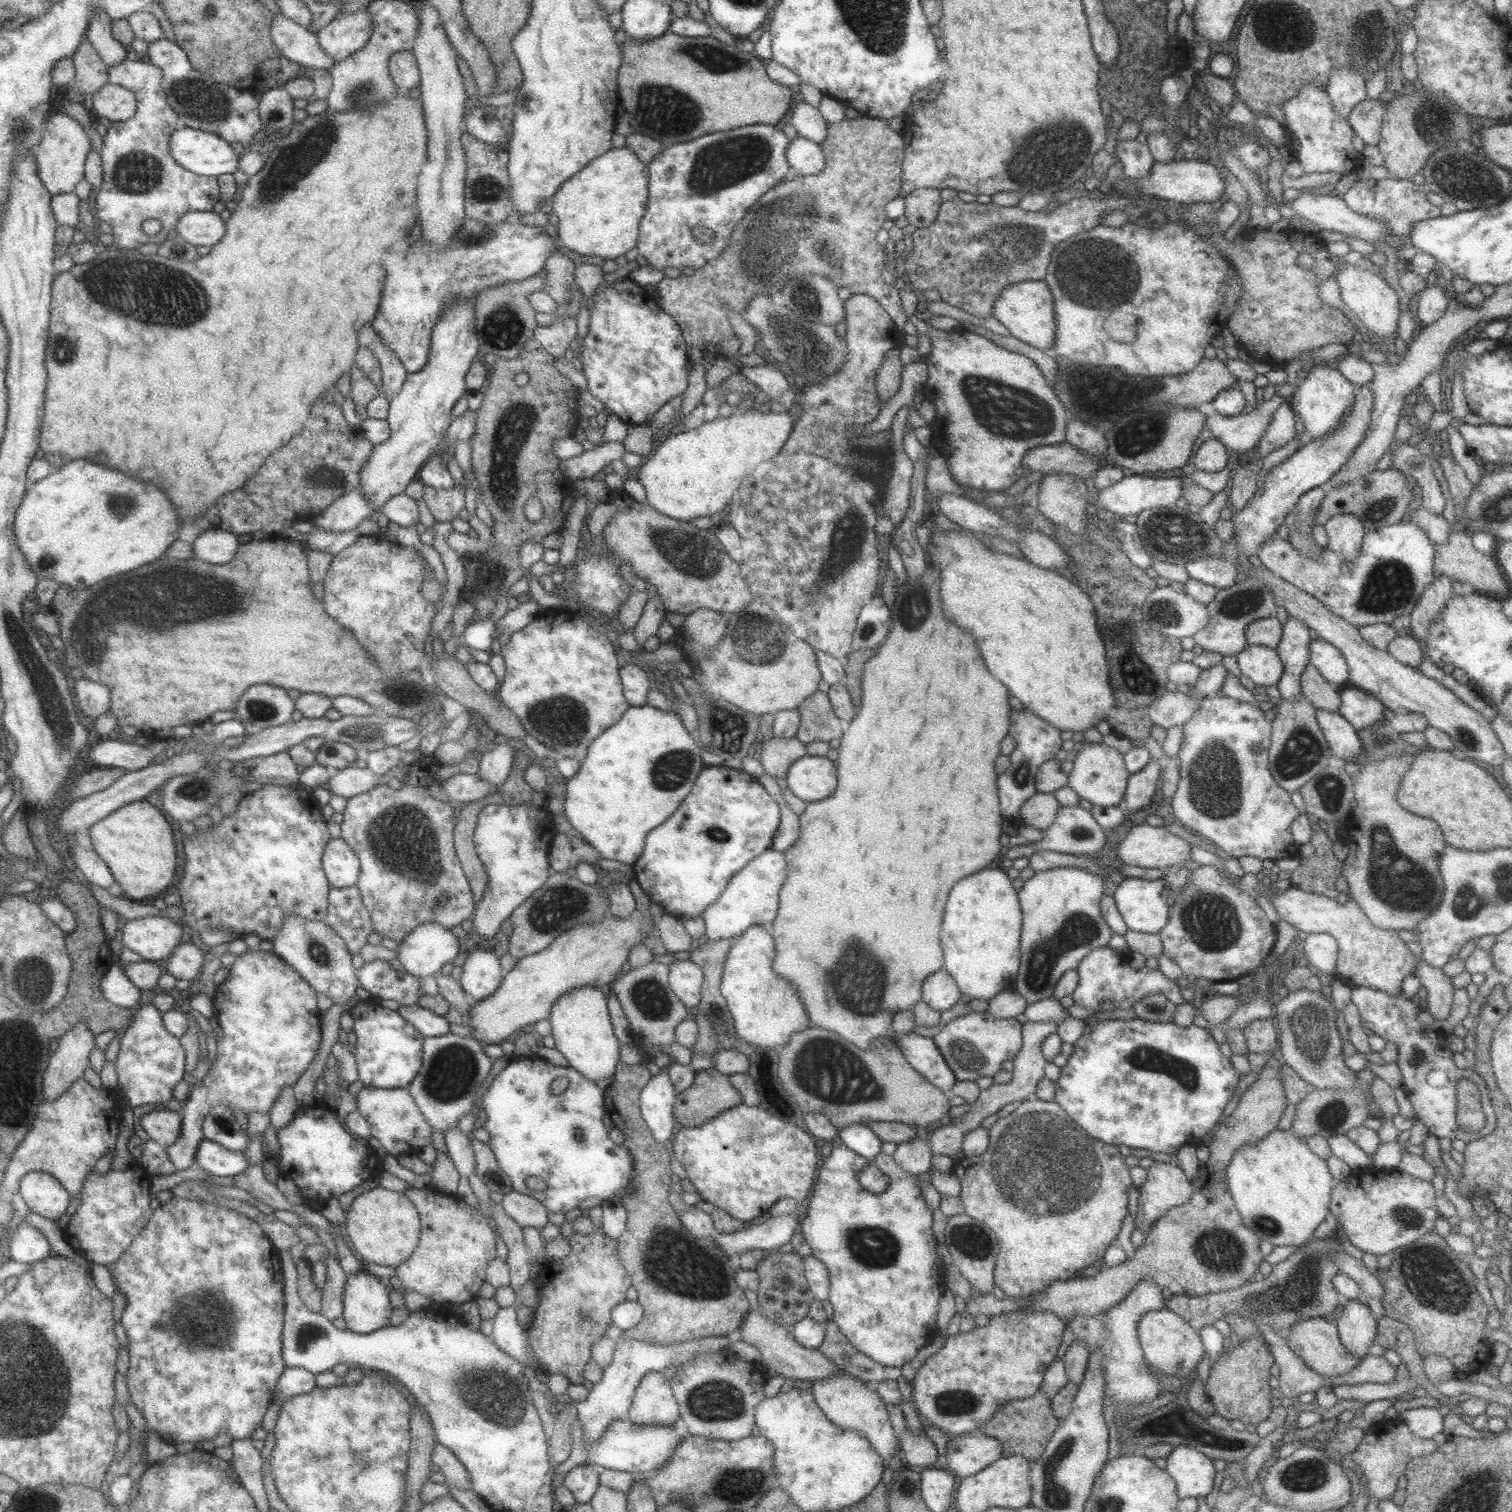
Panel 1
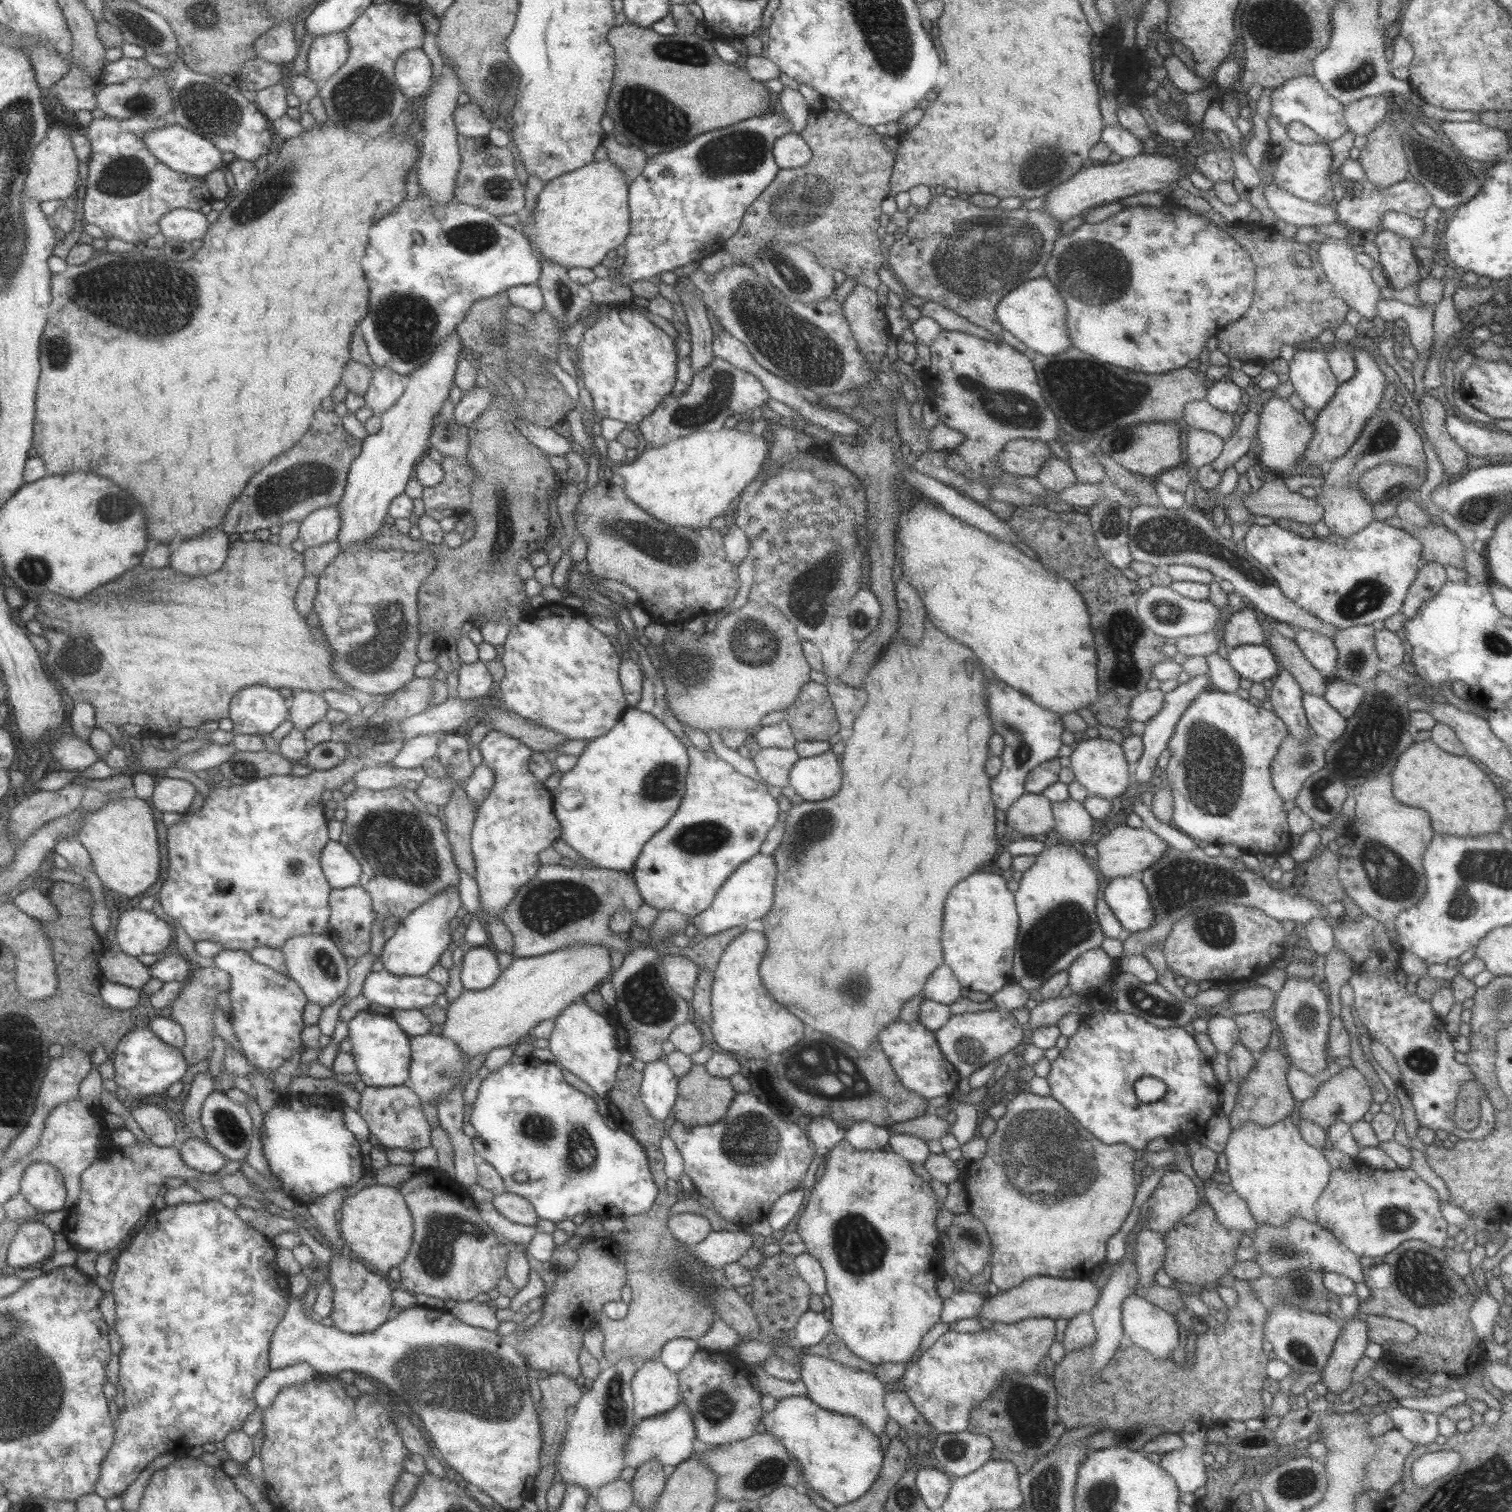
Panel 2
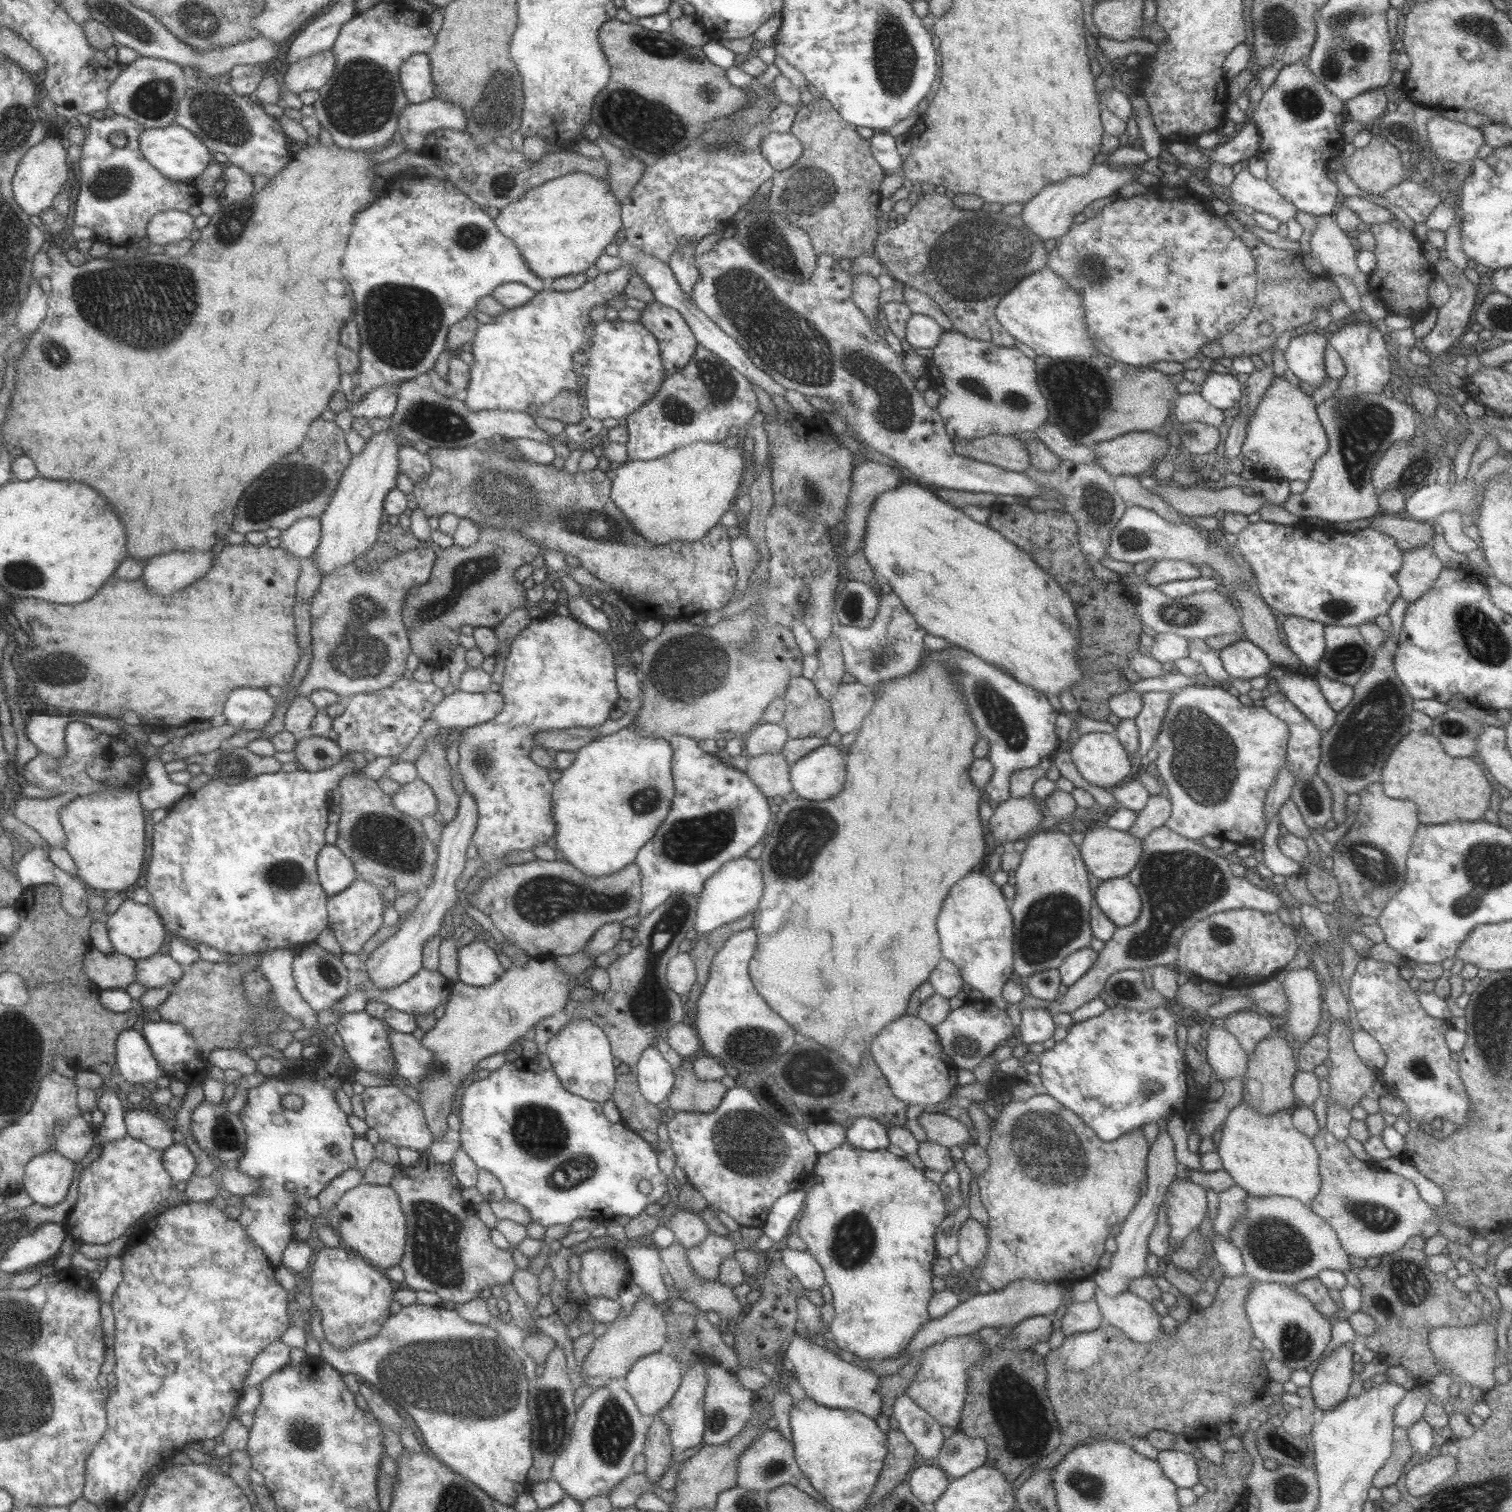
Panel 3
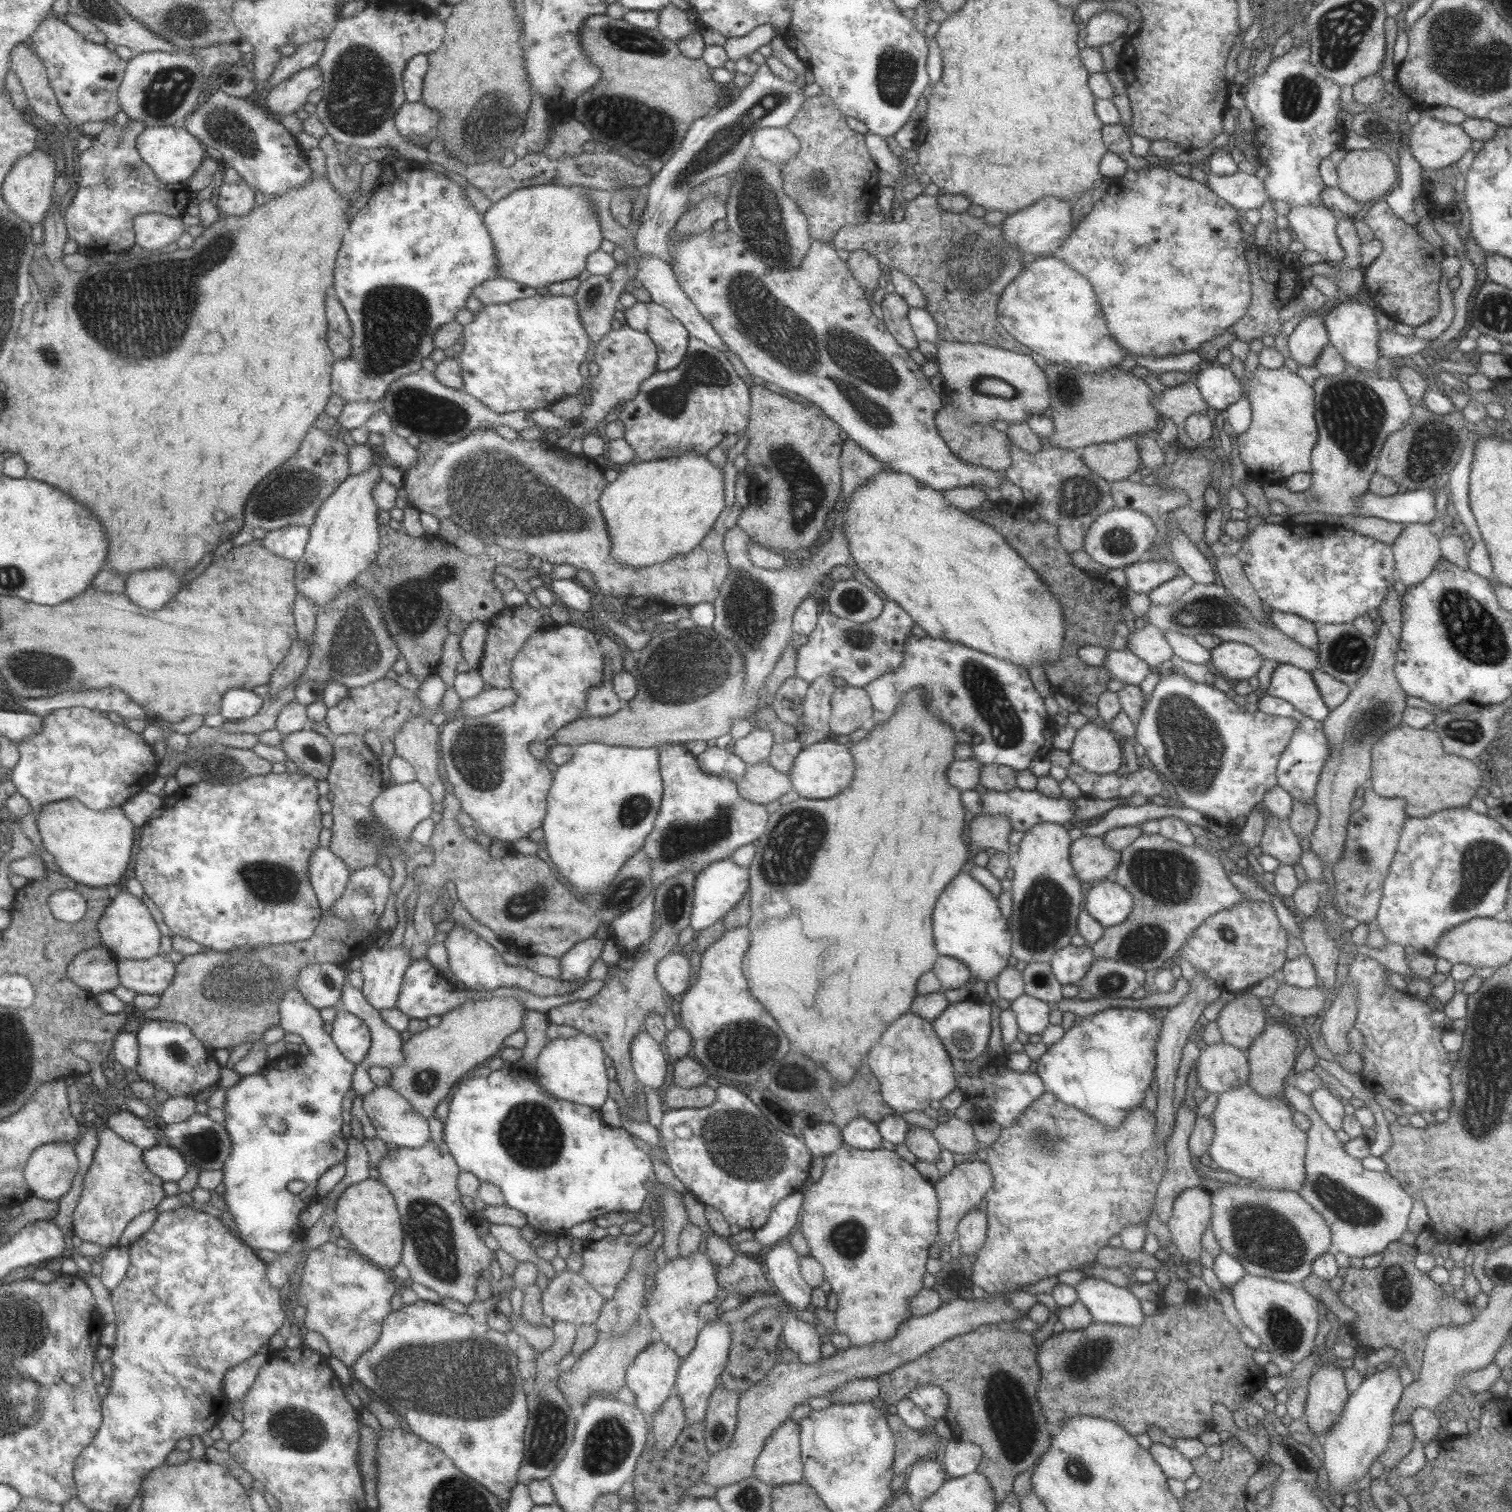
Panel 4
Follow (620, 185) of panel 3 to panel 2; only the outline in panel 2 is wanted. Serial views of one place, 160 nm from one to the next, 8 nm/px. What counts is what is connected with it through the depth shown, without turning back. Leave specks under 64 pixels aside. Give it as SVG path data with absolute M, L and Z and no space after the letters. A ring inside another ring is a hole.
M613 132L606 135L602 146L608 151L610 159L623 173L627 184L636 180L642 174L643 168L648 162L648 156L636 146L621 146L616 141Z

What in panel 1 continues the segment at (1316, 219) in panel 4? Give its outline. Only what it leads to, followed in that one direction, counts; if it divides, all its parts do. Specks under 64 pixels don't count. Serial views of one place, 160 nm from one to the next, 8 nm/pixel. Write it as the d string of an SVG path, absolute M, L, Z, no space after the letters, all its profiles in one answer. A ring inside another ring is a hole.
M1340 259L1334 275L1340 287L1341 299L1358 316L1362 324L1370 331L1370 335L1394 339L1397 336L1396 329L1399 318L1398 294L1385 281L1384 277L1358 265L1347 263L1344 259Z

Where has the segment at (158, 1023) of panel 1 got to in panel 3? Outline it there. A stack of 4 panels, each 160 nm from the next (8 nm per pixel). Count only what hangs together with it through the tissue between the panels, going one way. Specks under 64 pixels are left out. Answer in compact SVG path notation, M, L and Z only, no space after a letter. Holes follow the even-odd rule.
M134 1029L119 1038L116 1065L124 1078L136 1084L155 1083L168 1076L146 1034Z

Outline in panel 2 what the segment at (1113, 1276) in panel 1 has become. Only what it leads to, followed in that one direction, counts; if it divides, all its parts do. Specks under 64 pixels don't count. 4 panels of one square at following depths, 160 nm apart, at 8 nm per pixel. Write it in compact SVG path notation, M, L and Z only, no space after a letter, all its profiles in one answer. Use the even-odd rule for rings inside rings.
M1267 1048L1264 1052L1257 1054L1255 1066L1239 1086L1236 1105L1229 1116L1232 1129L1246 1122L1267 1127L1285 1120L1298 1109L1299 1104L1294 1100L1287 1082L1287 1073L1290 1068L1288 1058L1282 1052L1278 1052L1278 1049ZM1200 1202L1194 1212L1179 1220L1173 1230L1163 1235L1164 1242L1167 1246L1167 1255L1163 1268L1178 1287L1190 1283L1204 1285L1206 1287L1226 1283L1230 1279L1228 1276L1229 1268L1233 1267L1238 1261L1235 1257L1235 1250L1240 1247L1239 1240L1246 1233L1250 1234L1250 1232L1238 1230L1237 1228L1226 1228L1222 1226L1217 1221L1216 1213L1209 1205L1209 1202ZM1047 1276L1030 1277L1017 1287L999 1291L996 1295L987 1296L977 1319L986 1319L990 1323L1012 1325L1028 1318L1050 1318L1072 1320L1076 1313L1091 1312L1097 1303L1101 1291L1095 1285L1094 1277L1088 1279L1060 1279Z

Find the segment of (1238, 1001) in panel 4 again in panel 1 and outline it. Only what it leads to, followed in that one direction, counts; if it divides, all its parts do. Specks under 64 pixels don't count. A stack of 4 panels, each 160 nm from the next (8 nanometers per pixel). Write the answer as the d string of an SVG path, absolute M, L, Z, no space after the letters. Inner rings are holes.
M1256 1019L1249 1022L1243 1029L1247 1048L1250 1053L1264 1054L1278 1048L1278 1034L1274 1019Z

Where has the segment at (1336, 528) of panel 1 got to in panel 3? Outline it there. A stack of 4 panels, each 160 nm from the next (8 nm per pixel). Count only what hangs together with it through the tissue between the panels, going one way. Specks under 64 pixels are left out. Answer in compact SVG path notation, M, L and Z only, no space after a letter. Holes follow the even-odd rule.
M1383 391L1364 393L1353 401L1341 401L1332 395L1317 406L1317 413L1329 440L1328 450L1316 460L1311 479L1307 482L1307 489L1302 494L1290 493L1282 506L1301 518L1315 516L1330 523L1352 522L1381 513L1378 493L1372 482L1373 470L1394 443L1413 439L1417 427L1412 404L1409 401L1397 400L1395 397L1389 398Z

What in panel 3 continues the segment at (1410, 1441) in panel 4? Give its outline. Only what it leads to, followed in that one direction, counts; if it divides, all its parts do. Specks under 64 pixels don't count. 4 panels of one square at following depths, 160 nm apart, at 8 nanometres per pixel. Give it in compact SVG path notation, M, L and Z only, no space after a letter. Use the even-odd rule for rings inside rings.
M1395 1427L1392 1454L1374 1476L1372 1485L1382 1489L1396 1484L1414 1460L1415 1451L1409 1441L1409 1430L1404 1427Z

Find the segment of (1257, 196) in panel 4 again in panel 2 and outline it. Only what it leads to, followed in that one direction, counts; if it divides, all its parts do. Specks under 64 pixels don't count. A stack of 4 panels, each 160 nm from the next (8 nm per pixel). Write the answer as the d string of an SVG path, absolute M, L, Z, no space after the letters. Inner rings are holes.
M1264 185L1264 200L1279 220L1296 227L1340 223L1334 204L1310 204L1276 185Z

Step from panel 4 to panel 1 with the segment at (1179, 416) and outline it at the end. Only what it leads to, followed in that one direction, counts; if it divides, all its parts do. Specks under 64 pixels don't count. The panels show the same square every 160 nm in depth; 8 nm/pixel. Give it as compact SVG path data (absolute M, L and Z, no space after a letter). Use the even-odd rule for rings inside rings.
M1274 395L1270 400L1259 402L1251 413L1235 415L1210 412L1205 418L1205 425L1214 438L1223 442L1231 453L1245 453L1249 456L1262 438L1272 413L1284 402L1280 395Z

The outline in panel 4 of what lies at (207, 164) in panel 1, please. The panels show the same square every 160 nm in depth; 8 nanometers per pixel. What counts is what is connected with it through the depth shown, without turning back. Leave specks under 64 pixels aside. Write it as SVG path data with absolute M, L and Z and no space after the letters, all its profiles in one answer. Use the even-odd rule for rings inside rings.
M172 125L148 127L142 134L139 145L145 161L168 184L187 183L209 157L203 142L186 127L178 128Z

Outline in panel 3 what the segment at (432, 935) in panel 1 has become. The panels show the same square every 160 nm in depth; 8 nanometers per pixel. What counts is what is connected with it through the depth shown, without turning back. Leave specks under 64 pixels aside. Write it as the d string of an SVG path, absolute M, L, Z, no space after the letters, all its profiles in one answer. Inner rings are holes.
M465 792L459 800L456 816L443 826L438 846L439 855L434 884L424 889L419 896L417 907L409 913L409 917L398 932L370 953L365 960L364 970L368 972L371 987L381 988L381 990L396 988L423 967L424 943L439 934L445 914L460 900L460 896L456 894L455 884L466 866L466 848L472 844L472 838L477 829L477 820L476 801L471 794Z

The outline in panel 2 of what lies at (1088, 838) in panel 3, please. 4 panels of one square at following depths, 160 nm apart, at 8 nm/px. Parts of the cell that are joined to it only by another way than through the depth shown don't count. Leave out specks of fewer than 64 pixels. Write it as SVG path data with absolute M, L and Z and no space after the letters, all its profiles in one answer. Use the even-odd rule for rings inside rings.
M1131 826L1112 827L1112 830L1103 836L1096 844L1098 859L1092 860L1098 872L1104 876L1130 876L1132 872L1140 872L1165 855L1168 844L1158 837L1158 834L1146 828L1132 828Z

